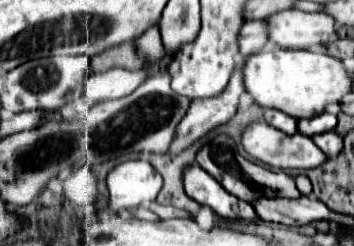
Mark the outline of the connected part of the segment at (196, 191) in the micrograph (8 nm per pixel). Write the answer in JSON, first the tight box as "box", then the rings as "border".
{"box":[184,163,258,221],"border":[[[196,163],[184,171],[184,189],[194,201],[210,207],[228,221],[252,221],[258,217],[250,203],[240,203],[240,199],[228,195],[228,191]]]}

